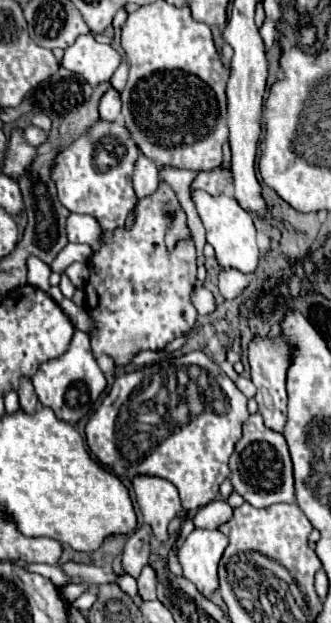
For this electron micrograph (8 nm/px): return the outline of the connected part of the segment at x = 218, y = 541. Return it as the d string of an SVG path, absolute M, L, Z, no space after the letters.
M194 529L178 553L184 577L194 583L204 597L210 597L218 589L218 561L224 549L226 535L208 529Z

